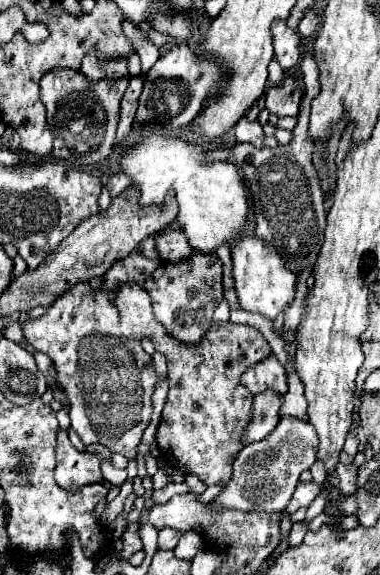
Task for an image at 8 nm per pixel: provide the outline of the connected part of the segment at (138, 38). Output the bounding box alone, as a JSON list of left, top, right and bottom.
[123,19,159,73]

